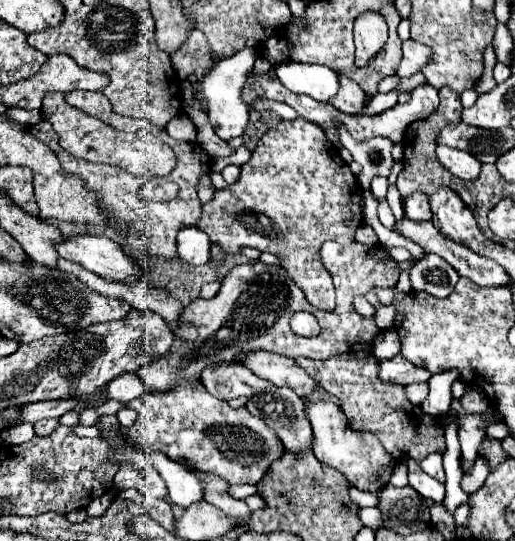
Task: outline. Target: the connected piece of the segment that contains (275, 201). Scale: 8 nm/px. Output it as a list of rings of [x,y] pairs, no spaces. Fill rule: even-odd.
[[[302,117],[280,121],[258,141],[238,181],[232,187],[218,189],[214,199],[204,203],[196,227],[228,255],[238,253],[242,247],[274,253],[300,285],[308,303],[316,309],[332,311],[336,307],[336,291],[330,273],[318,259],[318,251],[328,239],[342,245],[354,241],[354,231],[364,221],[360,203],[356,203],[354,227],[356,189],[354,173],[338,157],[320,127]]]

